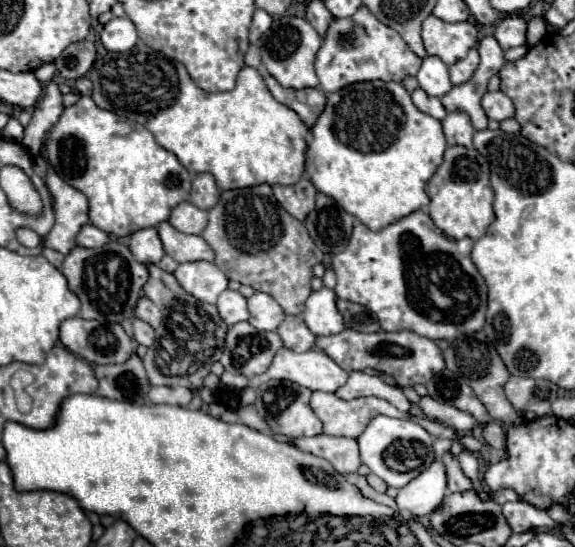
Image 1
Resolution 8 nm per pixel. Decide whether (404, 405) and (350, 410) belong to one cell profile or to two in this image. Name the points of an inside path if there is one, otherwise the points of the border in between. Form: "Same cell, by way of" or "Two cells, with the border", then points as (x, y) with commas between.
Two cells, with the border (336, 394), (340, 399), (345, 399), (346, 401), (366, 397), (385, 399), (396, 409), (408, 412)

